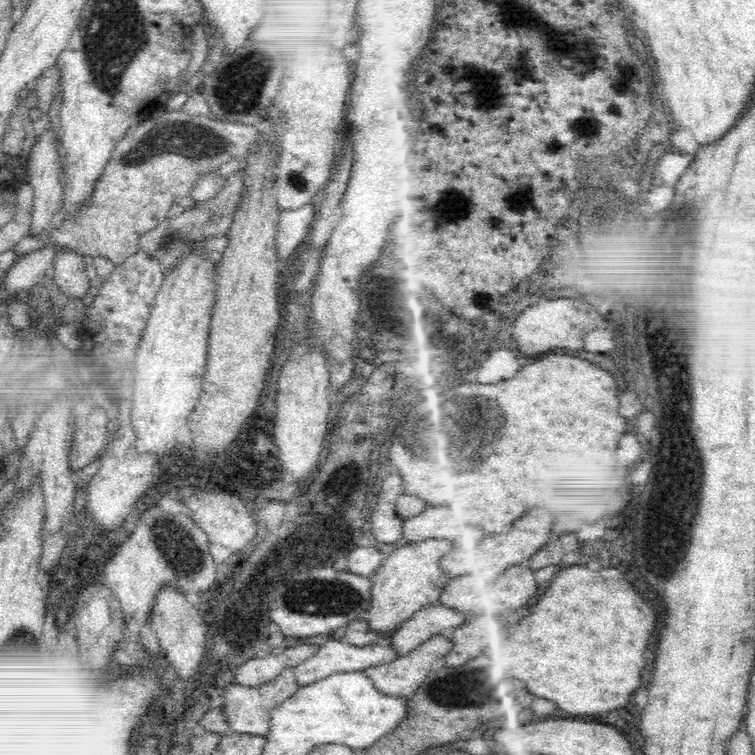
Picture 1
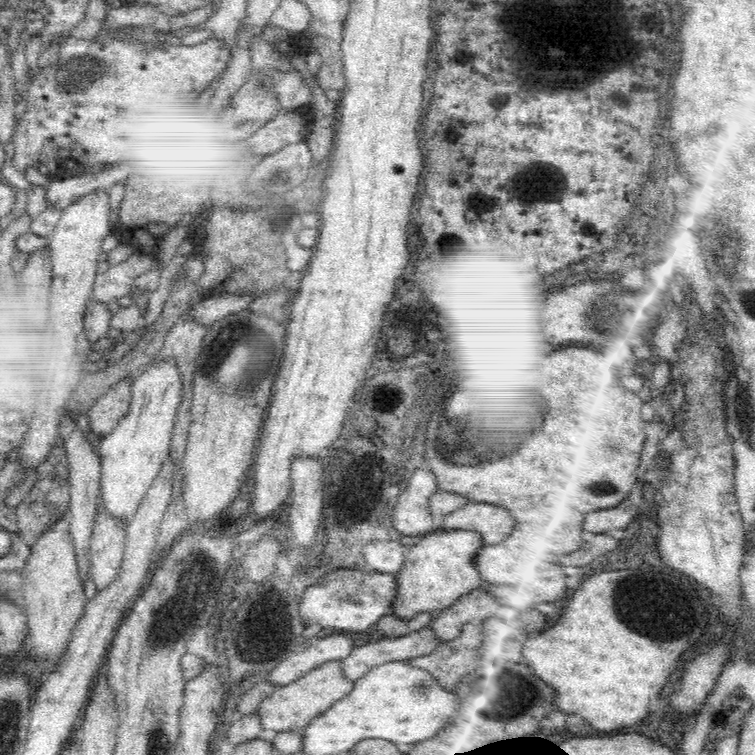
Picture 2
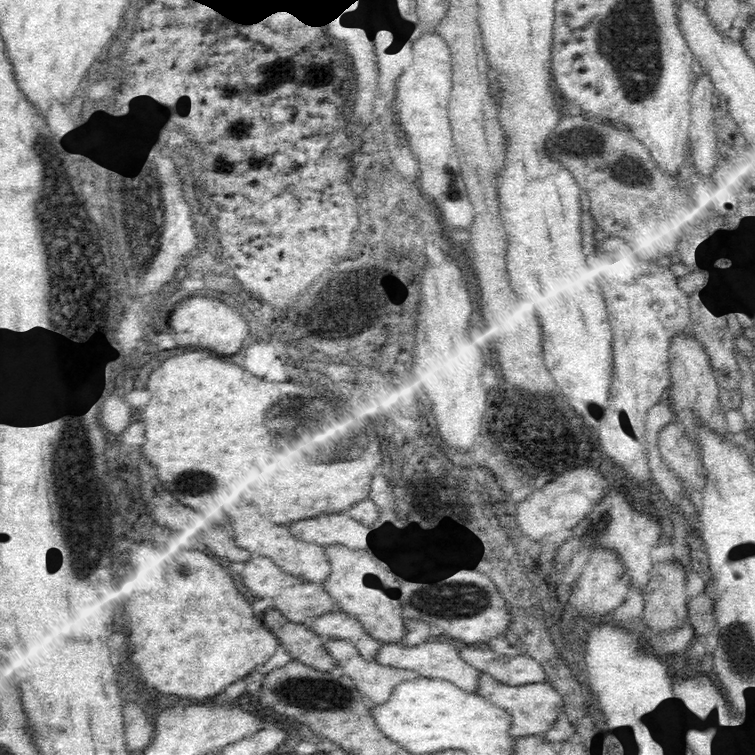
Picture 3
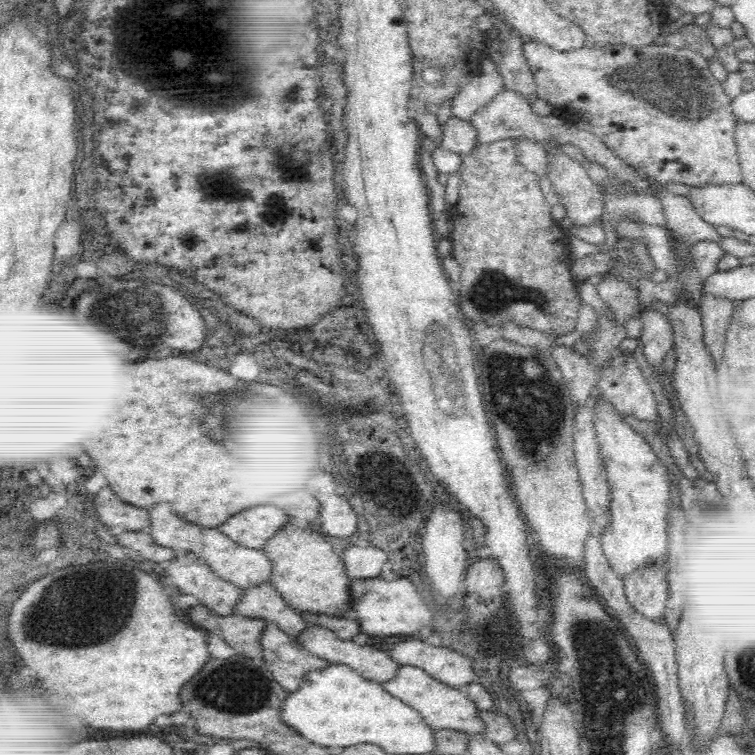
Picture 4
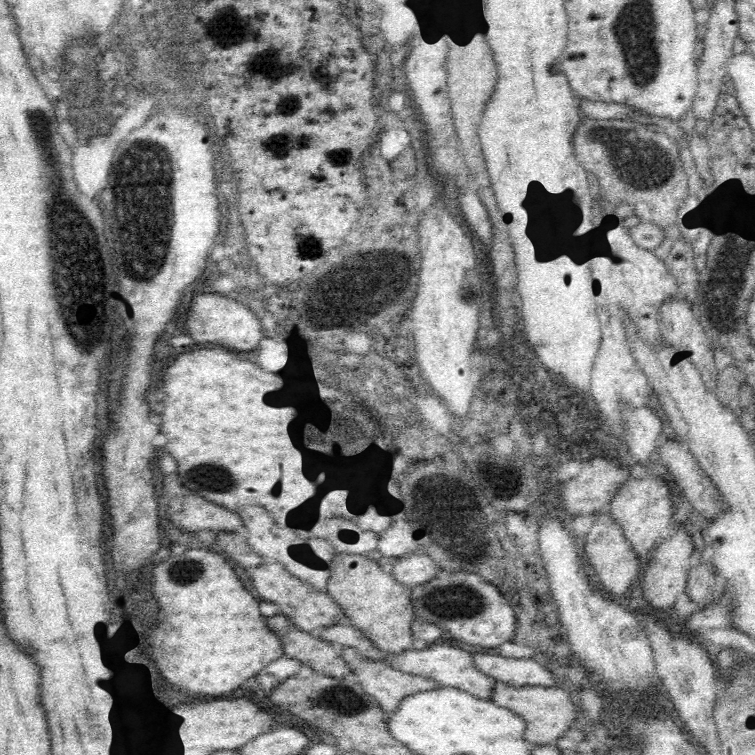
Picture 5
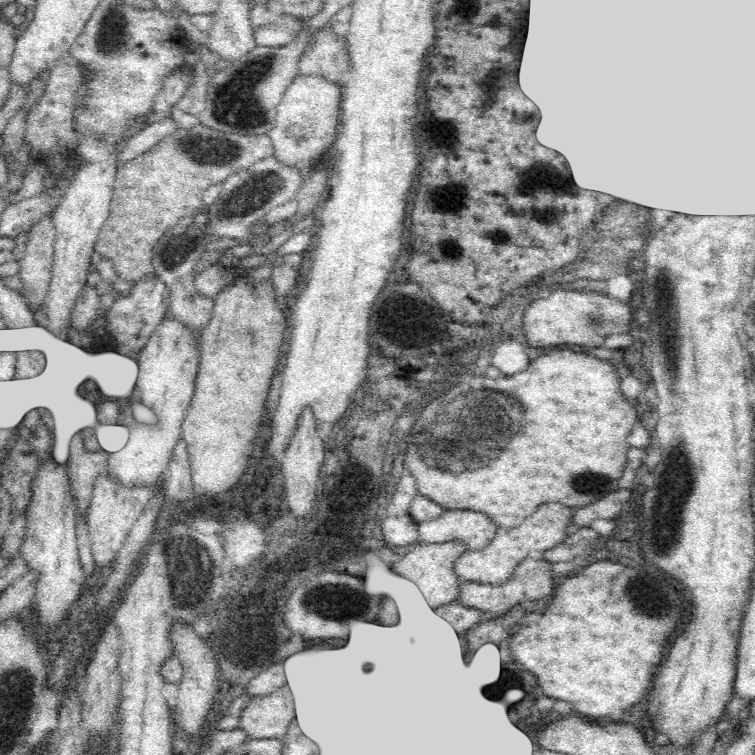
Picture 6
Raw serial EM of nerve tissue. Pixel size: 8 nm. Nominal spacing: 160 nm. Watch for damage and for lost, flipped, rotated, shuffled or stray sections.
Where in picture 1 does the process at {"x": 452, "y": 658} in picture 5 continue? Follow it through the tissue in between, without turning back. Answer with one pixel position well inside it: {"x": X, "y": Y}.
{"x": 333, "y": 657}

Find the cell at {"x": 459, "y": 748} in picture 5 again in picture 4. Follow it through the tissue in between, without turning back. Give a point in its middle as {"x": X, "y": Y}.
{"x": 338, "y": 707}

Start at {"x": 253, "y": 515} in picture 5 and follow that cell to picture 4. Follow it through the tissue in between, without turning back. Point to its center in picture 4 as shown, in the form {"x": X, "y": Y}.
{"x": 248, "y": 568}

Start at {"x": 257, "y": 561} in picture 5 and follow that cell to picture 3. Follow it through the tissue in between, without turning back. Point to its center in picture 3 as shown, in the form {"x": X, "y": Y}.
{"x": 221, "y": 541}

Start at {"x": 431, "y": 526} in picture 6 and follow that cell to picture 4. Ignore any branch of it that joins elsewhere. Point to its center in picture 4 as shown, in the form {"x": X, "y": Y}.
{"x": 253, "y": 528}

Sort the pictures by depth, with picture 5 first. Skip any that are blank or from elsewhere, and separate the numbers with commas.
5, 3, 1, 6, 2, 4

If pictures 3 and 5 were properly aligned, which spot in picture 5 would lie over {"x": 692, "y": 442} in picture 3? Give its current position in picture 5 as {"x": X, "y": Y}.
{"x": 687, "y": 446}

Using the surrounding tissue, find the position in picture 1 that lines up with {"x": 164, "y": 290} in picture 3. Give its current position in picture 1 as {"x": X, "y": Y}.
{"x": 586, "y": 291}

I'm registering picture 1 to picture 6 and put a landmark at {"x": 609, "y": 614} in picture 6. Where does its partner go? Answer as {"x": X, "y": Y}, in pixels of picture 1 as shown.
{"x": 610, "y": 619}

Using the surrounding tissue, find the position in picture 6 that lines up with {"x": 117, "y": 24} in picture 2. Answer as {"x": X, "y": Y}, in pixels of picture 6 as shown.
{"x": 115, "y": 29}

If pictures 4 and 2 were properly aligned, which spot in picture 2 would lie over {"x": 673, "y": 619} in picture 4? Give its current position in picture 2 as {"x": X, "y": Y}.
{"x": 83, "y": 614}

